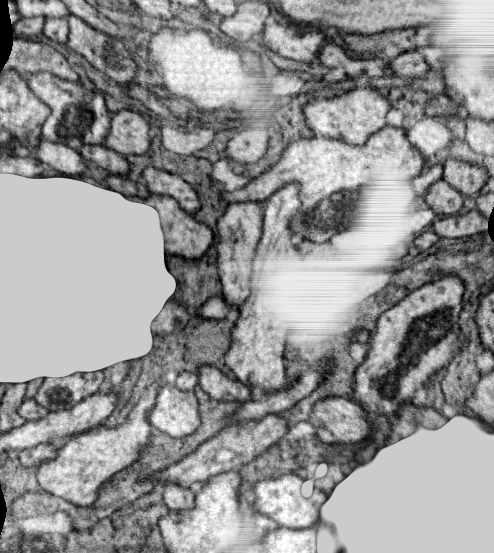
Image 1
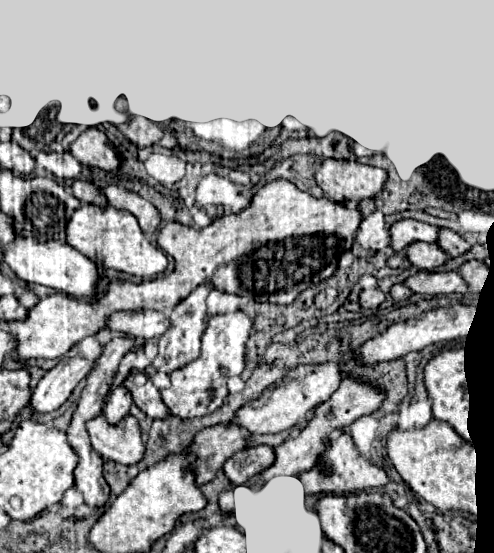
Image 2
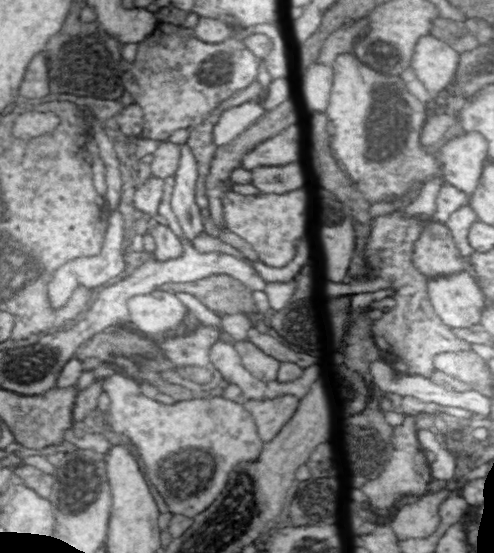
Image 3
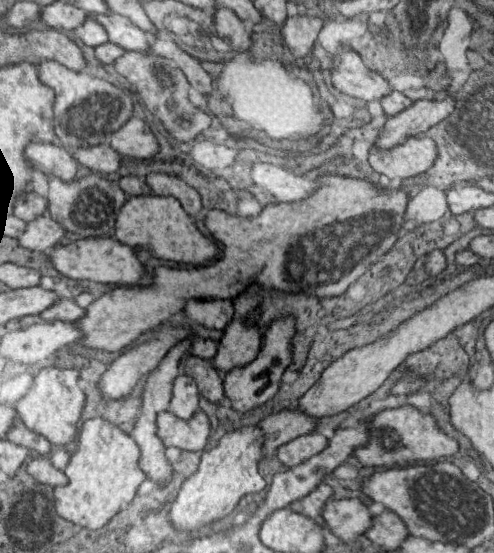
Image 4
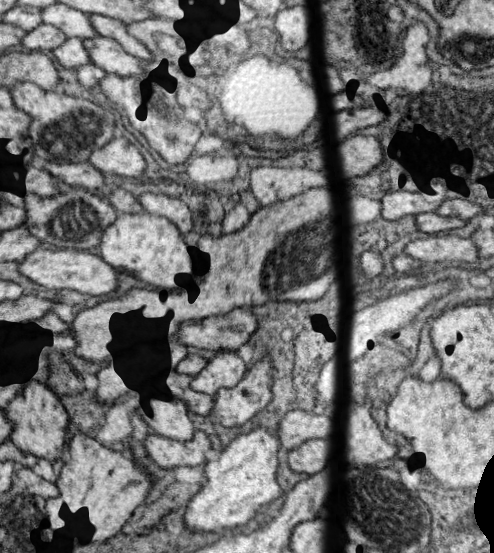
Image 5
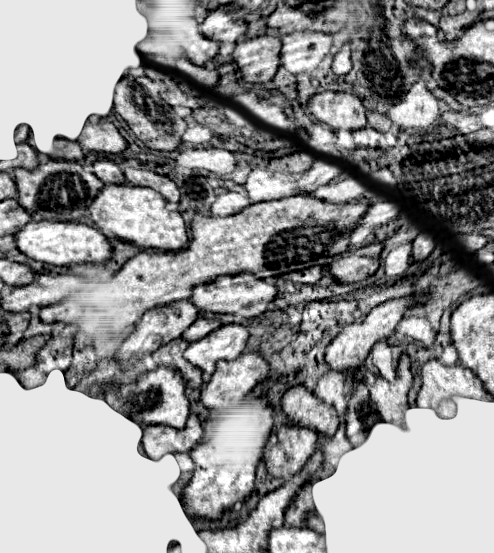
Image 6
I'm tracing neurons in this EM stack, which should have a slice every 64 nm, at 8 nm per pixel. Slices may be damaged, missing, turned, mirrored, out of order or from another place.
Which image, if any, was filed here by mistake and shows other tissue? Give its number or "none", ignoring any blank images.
3

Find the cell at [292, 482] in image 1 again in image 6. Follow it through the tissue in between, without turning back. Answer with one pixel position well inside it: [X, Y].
[301, 549]

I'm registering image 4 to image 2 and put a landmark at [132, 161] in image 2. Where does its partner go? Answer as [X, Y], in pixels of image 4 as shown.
[178, 147]

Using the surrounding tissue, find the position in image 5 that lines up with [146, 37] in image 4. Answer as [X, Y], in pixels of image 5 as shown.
[123, 51]

